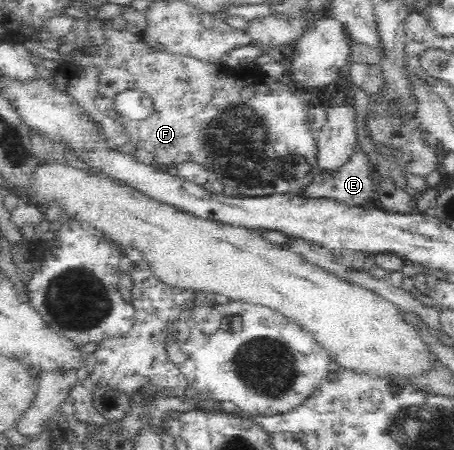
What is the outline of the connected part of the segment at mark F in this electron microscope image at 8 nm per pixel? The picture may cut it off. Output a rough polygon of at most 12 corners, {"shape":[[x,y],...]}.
{"shape":[[93,41],[95,105],[160,170],[201,164],[232,197],[295,194],[321,171],[298,84]]}

